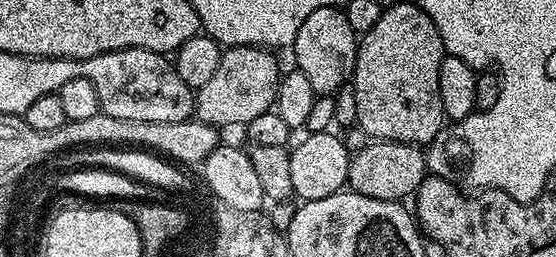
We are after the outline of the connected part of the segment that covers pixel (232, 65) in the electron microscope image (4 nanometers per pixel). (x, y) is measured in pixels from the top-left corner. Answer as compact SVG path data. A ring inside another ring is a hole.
M227 47L220 57L220 69L202 87L197 88L194 115L219 129L241 128L252 117L271 110L278 92L278 59L273 50L265 47Z

